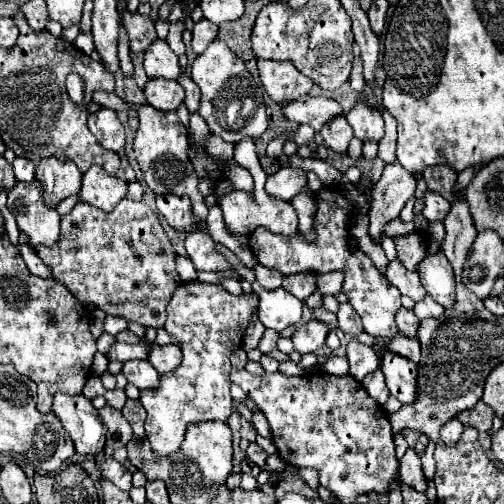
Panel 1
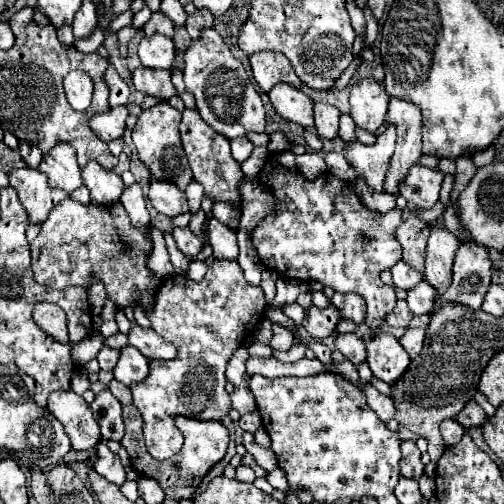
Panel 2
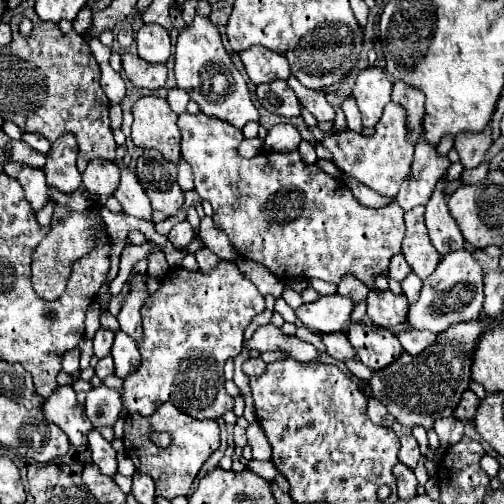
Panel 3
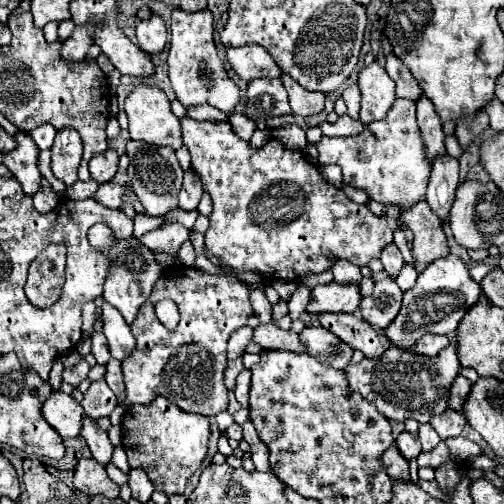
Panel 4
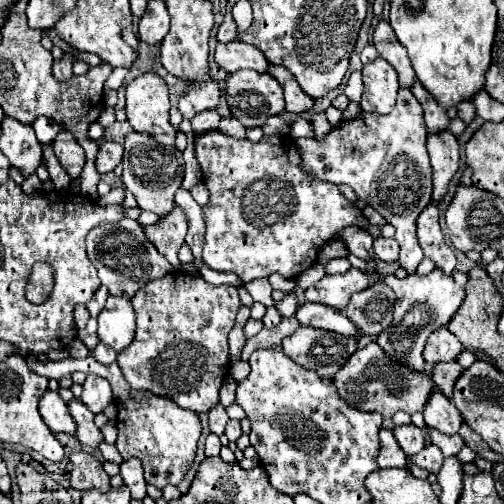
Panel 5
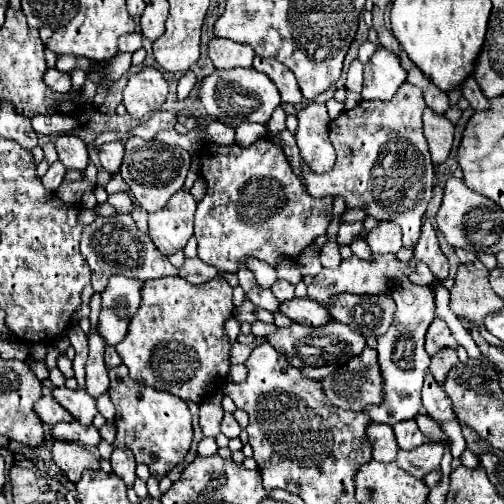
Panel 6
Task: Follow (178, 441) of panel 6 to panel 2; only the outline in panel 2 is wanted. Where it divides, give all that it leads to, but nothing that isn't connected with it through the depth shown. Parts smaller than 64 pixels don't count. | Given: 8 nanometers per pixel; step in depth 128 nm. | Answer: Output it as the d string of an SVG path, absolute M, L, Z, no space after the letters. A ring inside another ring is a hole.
M124 406L124 426L126 426L126 434L122 438L122 444L126 446L132 466L140 476L148 476L154 478L160 488L164 490L166 498L172 500L182 500L188 498L192 500L196 486L200 484L200 480L204 478L204 474L224 458L226 448L228 448L228 430L222 426L222 422L200 422L200 420L188 420L184 416L178 416L178 430L184 434L184 446L182 450L172 456L170 460L156 460L148 454L144 438L142 438L142 416L134 406Z

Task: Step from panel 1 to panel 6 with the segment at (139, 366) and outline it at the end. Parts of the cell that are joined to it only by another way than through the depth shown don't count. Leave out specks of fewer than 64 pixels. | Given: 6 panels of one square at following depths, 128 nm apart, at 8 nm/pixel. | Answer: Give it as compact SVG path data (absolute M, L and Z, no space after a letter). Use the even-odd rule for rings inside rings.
M110 276L108 286L102 292L102 312L98 320L98 328L106 344L114 346L124 338L128 322L140 306L142 286L144 286L142 280Z

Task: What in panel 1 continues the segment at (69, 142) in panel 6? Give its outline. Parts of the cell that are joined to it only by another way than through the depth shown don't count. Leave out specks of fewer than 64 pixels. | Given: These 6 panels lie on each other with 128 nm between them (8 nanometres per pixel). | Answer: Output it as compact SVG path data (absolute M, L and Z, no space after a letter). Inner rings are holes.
M46 158L36 168L36 180L42 182L44 200L48 206L56 206L66 196L78 194L82 174L74 162L60 162L58 158Z

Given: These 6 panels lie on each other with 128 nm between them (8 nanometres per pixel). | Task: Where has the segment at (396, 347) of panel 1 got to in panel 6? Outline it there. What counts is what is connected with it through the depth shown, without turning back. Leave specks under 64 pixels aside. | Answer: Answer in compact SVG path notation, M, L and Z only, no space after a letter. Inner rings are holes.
M434 318L428 332L426 332L426 352L432 356L436 354L440 348L456 348L458 342L454 340L448 324L442 318Z

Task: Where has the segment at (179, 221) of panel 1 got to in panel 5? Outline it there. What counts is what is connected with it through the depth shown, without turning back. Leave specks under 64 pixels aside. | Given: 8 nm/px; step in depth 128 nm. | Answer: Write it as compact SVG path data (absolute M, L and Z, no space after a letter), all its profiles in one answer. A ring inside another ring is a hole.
M130 132L124 142L124 174L122 182L124 188L136 196L140 208L150 210L154 214L164 216L174 206L174 192L180 188L184 178L184 158L182 152L174 146L162 148L152 136Z

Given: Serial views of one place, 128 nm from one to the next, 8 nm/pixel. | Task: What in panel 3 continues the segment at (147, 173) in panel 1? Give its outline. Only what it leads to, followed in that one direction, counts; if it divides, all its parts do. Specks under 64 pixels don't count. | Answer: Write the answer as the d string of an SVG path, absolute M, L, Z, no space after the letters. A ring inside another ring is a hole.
M142 96L134 102L132 106L132 116L134 116L134 124L132 124L132 142L136 146L142 148L156 148L160 154L164 154L164 158L178 162L180 158L180 132L178 132L178 116L170 110L166 98L160 96ZM208 248L200 250L196 254L196 260L198 260L198 266L200 266L202 272L212 272L218 266L218 262L220 262L220 258L216 254L212 254Z

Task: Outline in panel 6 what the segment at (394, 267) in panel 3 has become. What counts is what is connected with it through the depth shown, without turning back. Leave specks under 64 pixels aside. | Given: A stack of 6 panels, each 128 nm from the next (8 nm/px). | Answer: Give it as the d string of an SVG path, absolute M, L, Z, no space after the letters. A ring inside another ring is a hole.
M382 220L378 222L378 226L374 226L368 236L366 236L370 248L374 254L396 254L402 248L402 232L400 226L392 224L390 220Z

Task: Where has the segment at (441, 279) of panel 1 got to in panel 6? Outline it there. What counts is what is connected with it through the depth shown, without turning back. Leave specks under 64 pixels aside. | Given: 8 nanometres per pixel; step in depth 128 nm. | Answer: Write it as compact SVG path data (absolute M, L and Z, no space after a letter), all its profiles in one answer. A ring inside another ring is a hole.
M430 108L424 110L422 122L424 122L424 136L430 146L432 162L440 164L448 158L448 152L452 148L454 126L450 124L450 120L444 114L436 114Z

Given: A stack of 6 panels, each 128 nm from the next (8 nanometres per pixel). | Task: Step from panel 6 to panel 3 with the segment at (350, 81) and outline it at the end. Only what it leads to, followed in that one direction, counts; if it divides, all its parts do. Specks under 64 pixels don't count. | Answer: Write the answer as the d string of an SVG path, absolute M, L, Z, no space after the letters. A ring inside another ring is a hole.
M348 96L348 98L342 102L342 110L344 110L344 114L346 114L348 128L354 130L354 132L360 132L360 130L362 130L362 118L360 118L360 110L358 110L358 106L356 106L354 96Z

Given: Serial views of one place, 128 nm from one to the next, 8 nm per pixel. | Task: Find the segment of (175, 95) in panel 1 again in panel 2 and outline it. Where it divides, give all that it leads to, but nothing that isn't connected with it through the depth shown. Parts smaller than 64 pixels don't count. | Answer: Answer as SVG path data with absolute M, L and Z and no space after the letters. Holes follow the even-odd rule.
M136 68L132 84L136 90L148 94L148 96L158 96L158 98L170 98L176 94L172 82L170 82L170 70L152 70L152 68Z

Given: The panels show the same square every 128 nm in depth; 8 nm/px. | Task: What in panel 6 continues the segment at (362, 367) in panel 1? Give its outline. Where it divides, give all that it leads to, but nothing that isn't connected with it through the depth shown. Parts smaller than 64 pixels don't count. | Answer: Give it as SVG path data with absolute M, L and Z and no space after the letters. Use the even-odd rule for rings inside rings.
M330 320L322 328L304 326L304 324L298 324L298 322L292 322L288 328L278 328L276 324L254 322L250 326L250 332L256 338L264 338L280 354L284 354L292 366L300 368L300 372L304 376L314 378L314 380L320 380L320 378L332 374L336 368L340 368L340 364L346 364L352 356L358 356L364 350L364 336L360 336L358 332L352 332L348 326L344 326L340 322L334 322L334 320Z

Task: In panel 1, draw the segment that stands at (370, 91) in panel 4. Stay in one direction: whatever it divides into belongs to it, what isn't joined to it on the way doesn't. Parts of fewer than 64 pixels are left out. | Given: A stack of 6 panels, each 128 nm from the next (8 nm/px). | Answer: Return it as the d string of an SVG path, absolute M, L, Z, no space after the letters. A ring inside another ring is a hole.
M362 98L356 106L346 114L348 124L354 130L354 136L360 140L380 140L384 136L384 120L382 110L370 106Z

